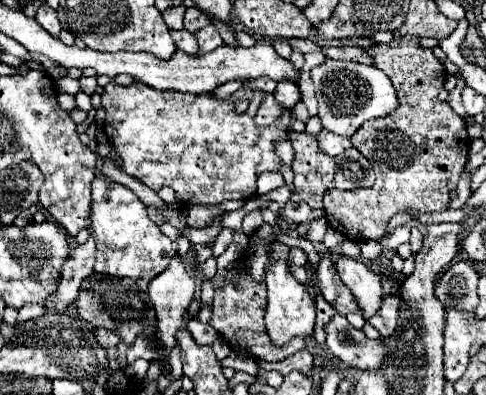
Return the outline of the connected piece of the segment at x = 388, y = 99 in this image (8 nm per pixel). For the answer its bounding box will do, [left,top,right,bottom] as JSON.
[311,60,397,136]

